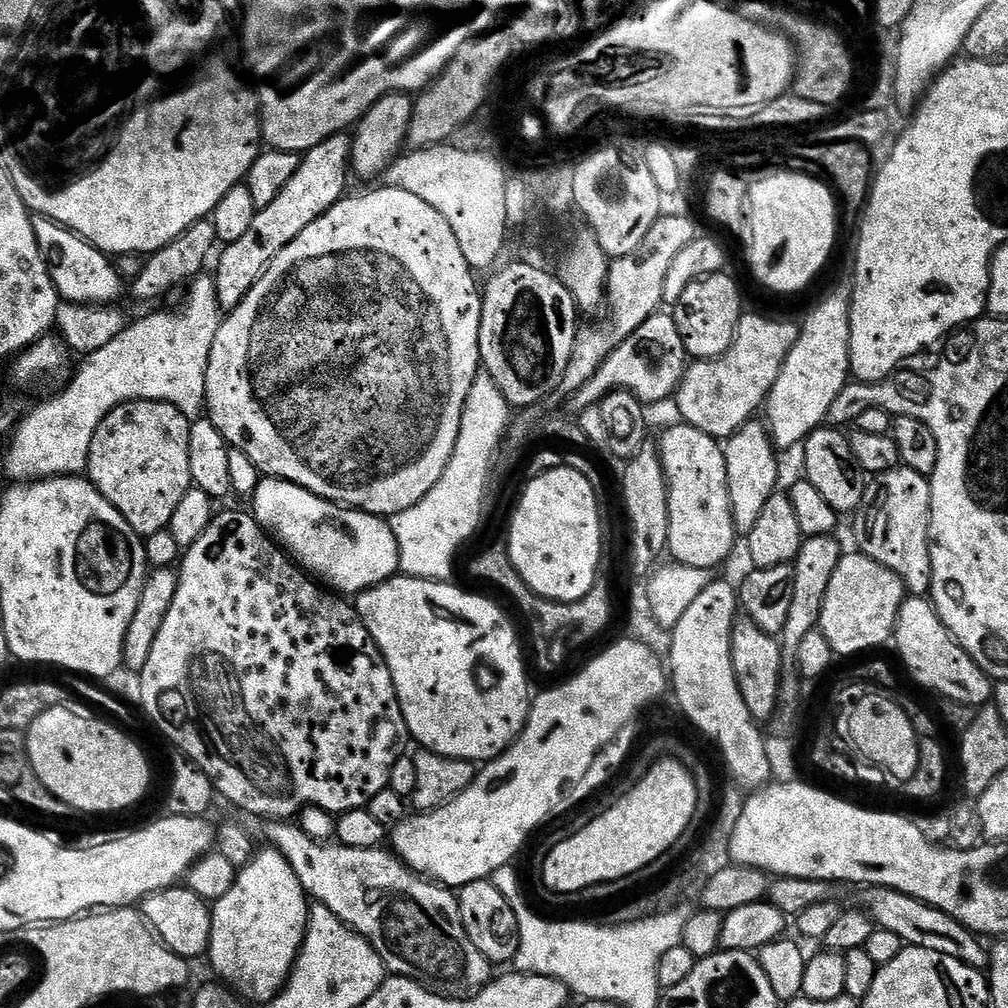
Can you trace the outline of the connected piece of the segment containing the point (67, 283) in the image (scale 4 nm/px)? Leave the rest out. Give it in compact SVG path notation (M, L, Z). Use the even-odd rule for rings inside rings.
M32 216L32 225L34 226L34 238L38 238L38 250L42 258L48 264L48 274L56 287L56 293L59 294L61 301L70 304L112 306L120 296L120 291L125 291L126 284L120 273L117 271L117 265L105 253L99 252L92 244L71 232L68 228L63 228L61 224L55 224L50 218L45 216Z

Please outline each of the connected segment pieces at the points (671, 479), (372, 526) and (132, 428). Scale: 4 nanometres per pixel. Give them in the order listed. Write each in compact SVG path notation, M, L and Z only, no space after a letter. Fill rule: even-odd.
M676 422L673 428L668 428L661 434L658 451L660 465L664 471L664 481L668 487L670 526L668 527L667 551L670 556L672 552L671 559L695 568L703 568L707 564L709 568L719 569L720 563L731 554L732 547L738 539L730 510L730 494L726 486L726 458L721 441L715 440L710 434L694 426Z
M275 478L261 479L260 485L251 494L250 503L252 503L250 505L252 515L269 537L275 538L279 547L309 577L315 578L333 593L359 594L397 575L399 569L398 544L395 542L395 536L387 519L372 516L368 512L360 511L359 508L345 508L343 504L336 504L333 500L324 500L302 486L291 484L289 480Z
M131 400L106 414L90 442L87 479L142 538L165 531L170 518L174 518L178 502L182 502L182 498L186 498L186 494L194 487L190 474L191 429L189 417L184 416L182 410L173 404L161 400Z

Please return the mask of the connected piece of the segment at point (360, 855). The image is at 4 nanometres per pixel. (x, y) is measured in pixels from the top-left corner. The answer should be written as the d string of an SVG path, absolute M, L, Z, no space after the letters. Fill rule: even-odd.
M268 822L265 825L264 836L268 839L267 843L280 852L294 874L298 874L298 882L302 882L305 893L315 903L326 906L326 910L333 912L359 936L366 938L382 958L389 973L419 980L429 989L438 989L441 996L457 998L473 996L493 979L492 961L483 956L474 942L470 942L462 926L460 901L453 889L419 876L387 847L358 850L339 842L315 840L310 838L310 834L303 832L296 822Z

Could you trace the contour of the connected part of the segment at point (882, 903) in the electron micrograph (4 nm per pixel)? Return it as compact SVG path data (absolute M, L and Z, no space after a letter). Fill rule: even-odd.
M864 886L859 892L859 907L867 912L869 921L876 928L885 928L890 930L890 934L898 934L898 938L902 938L905 945L935 950L937 954L950 954L950 958L958 958L958 962L966 962L972 968L983 969L989 963L989 953L980 945L981 937L942 910L916 900L913 896L896 892L893 888Z

